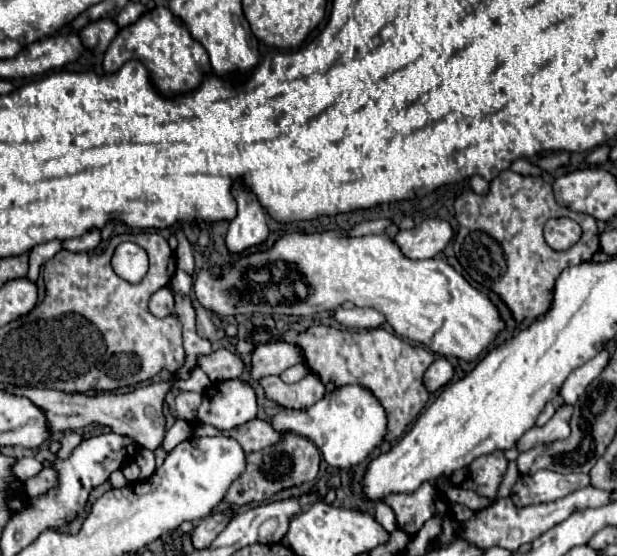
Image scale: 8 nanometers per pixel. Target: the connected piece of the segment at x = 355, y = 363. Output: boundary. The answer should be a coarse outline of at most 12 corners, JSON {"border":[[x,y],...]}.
{"border":[[311,326],[283,340],[323,384],[361,384],[401,438],[429,400],[425,346],[385,328]]}

